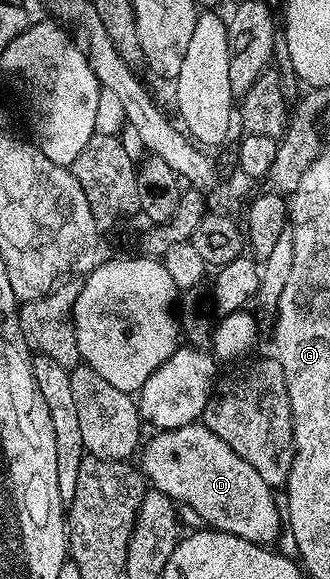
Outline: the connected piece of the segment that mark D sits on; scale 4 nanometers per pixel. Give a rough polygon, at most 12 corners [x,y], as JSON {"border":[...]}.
{"border":[[201,421],[140,450],[153,489],[207,527],[277,543],[275,491]]}

